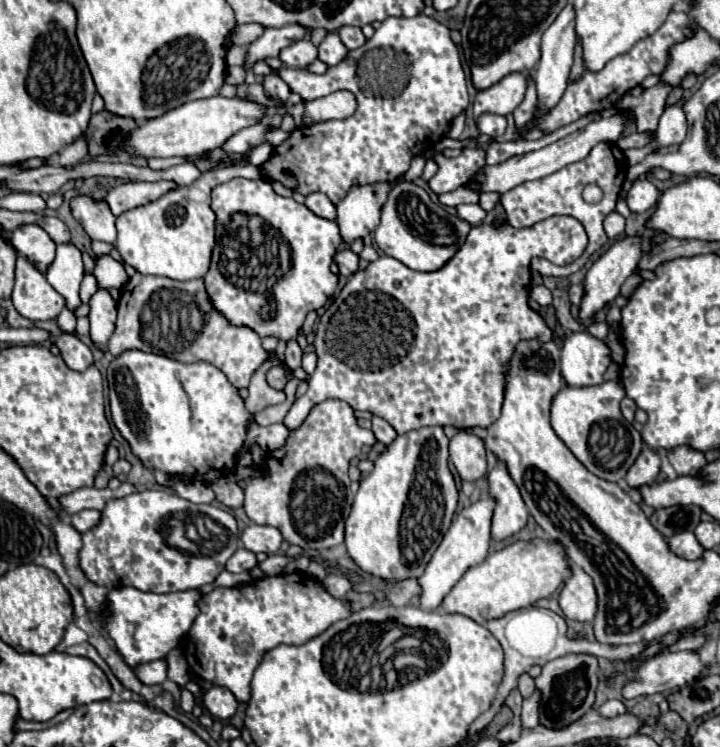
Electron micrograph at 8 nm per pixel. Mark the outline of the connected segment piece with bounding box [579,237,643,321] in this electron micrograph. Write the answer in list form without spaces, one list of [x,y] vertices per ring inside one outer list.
[[[625,237],[625,239],[615,241],[615,243],[591,265],[591,269],[587,271],[585,281],[583,281],[585,295],[583,295],[581,305],[579,305],[579,319],[581,319],[581,321],[591,319],[595,313],[599,313],[609,301],[613,301],[613,299],[619,295],[621,285],[623,285],[625,279],[633,273],[633,269],[639,265],[641,255],[643,255],[643,251],[641,251],[639,239],[637,239],[637,237],[631,237],[631,239]]]

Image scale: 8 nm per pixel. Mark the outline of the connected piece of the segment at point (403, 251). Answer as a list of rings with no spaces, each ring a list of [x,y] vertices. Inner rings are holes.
[[[405,181],[389,191],[389,197],[381,209],[381,221],[375,229],[375,243],[385,255],[399,259],[415,271],[437,271],[465,243],[469,229],[471,223],[447,213],[443,205],[431,201],[423,187]]]

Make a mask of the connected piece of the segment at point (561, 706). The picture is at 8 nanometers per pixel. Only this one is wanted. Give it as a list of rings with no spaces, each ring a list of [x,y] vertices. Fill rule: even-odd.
[[[571,653],[565,657],[557,657],[543,665],[541,675],[535,679],[535,689],[541,693],[539,705],[539,723],[549,729],[563,729],[573,721],[581,719],[585,713],[593,709],[595,691],[599,685],[599,663],[597,657],[587,653]]]

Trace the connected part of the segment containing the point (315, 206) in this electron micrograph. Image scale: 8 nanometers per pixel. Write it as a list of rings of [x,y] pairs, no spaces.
[[[311,193],[305,197],[305,205],[319,217],[335,219],[335,205],[323,193]]]

